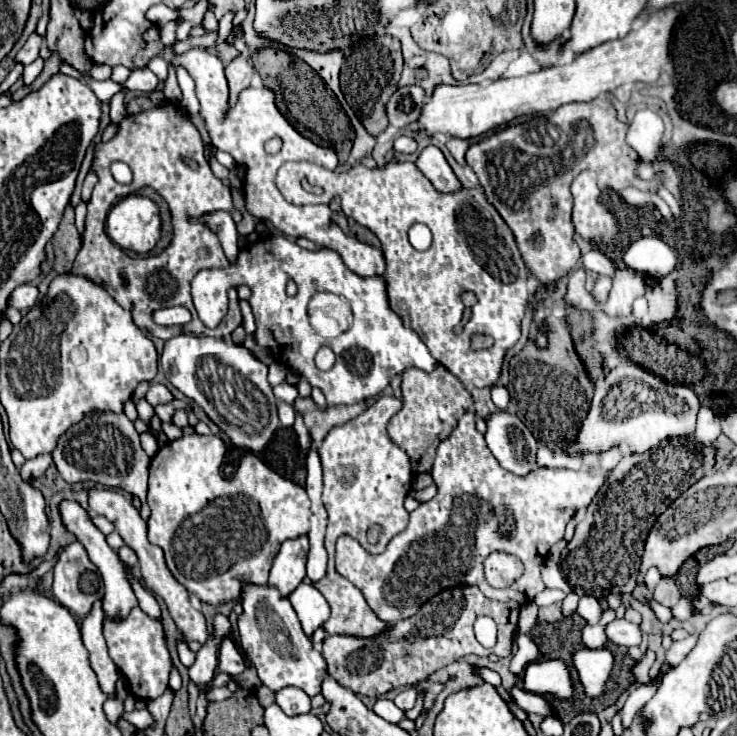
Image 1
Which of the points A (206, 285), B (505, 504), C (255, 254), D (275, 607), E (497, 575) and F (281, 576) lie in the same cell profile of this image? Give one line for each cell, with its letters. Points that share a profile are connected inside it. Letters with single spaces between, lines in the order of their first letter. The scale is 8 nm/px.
A C
B
D
E
F

